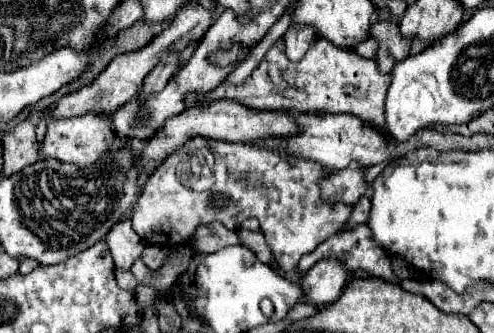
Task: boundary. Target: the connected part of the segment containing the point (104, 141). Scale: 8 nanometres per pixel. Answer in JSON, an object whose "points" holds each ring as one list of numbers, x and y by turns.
{"points":[[83,114,77,118,65,118,55,120,47,126,47,134,39,146,41,154,49,158,57,158,61,162,73,162,79,168,91,166,103,152,111,150,117,136,111,130,111,122,107,116,95,116,95,114]]}

